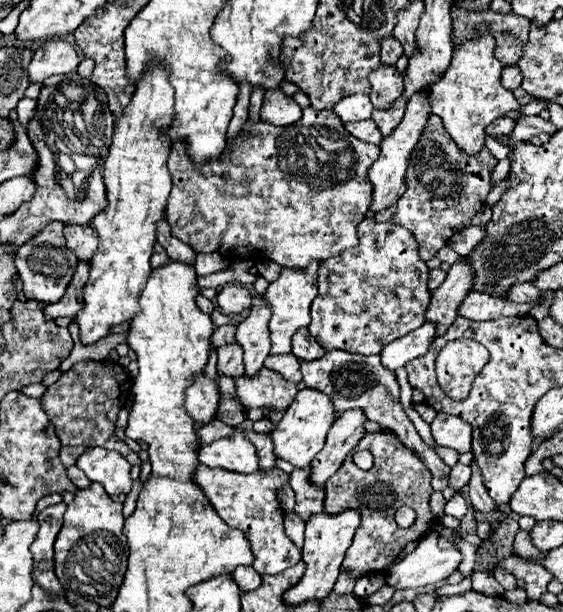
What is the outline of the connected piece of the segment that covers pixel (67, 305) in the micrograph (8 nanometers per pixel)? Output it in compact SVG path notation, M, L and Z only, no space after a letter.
M80 261L78 267L76 267L76 277L72 279L72 285L68 287L68 293L64 293L64 297L56 305L46 305L44 307L46 321L58 319L58 317L74 317L80 311L80 307L84 307L82 289L88 281L88 271L90 271L88 263Z

